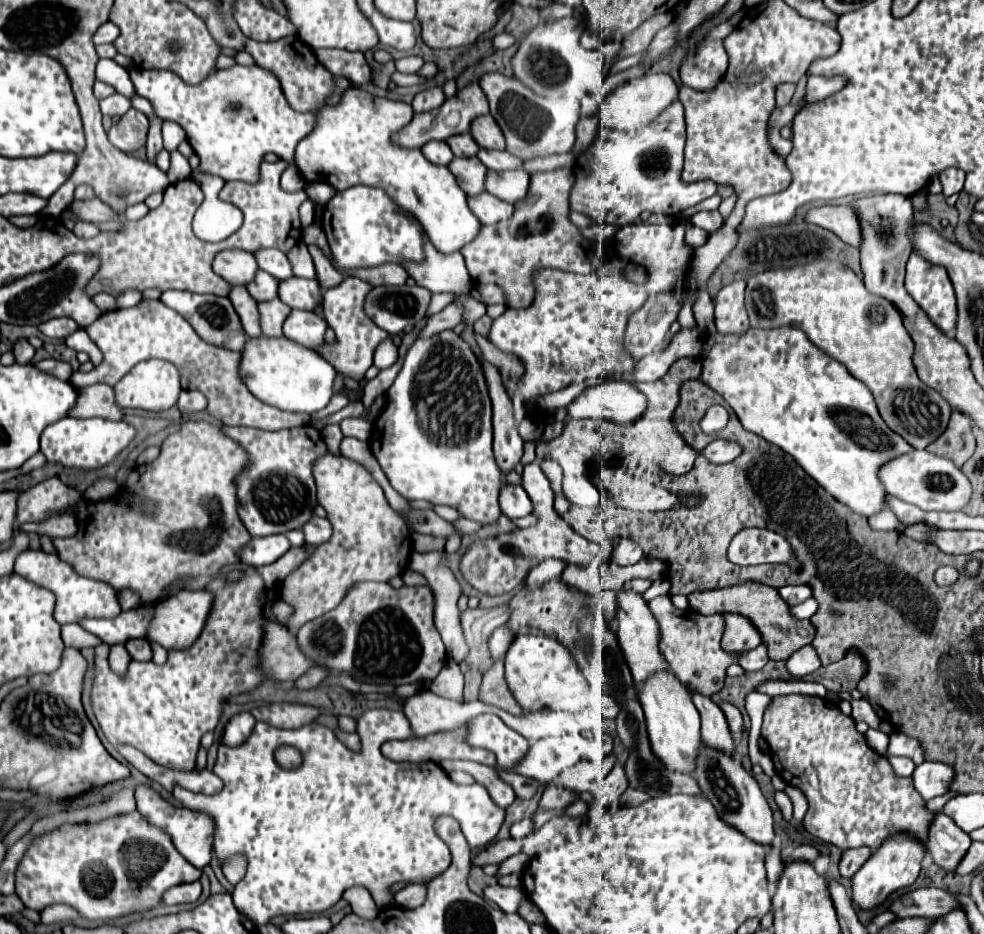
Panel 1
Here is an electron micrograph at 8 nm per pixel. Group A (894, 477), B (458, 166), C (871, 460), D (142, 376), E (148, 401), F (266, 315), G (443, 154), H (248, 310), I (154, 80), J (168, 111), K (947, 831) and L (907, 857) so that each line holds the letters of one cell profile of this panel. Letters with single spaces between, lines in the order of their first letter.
A
B
C
D E
F
G
H
I J
K
L

